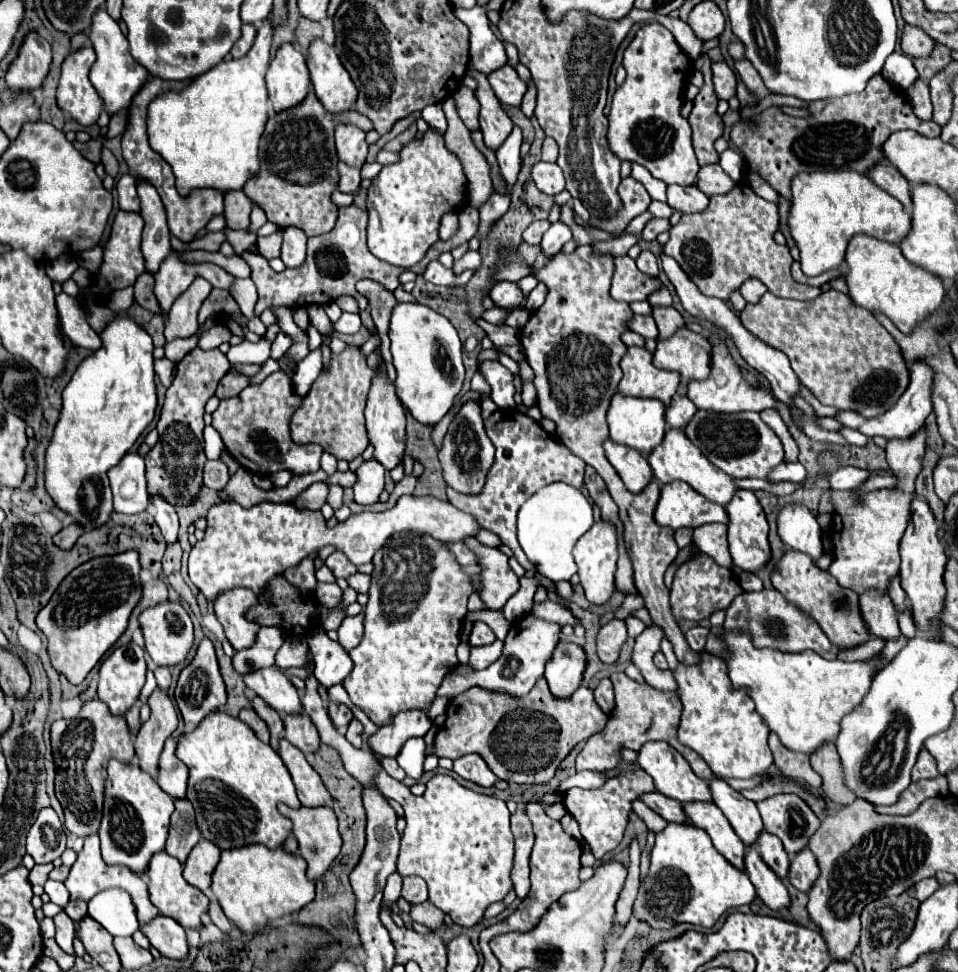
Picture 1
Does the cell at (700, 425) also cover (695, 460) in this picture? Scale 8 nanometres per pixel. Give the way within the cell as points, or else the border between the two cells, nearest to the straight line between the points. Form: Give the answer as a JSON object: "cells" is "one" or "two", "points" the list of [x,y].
{"cells":"two","points":[[684,430],[688,440],[691,440],[691,443],[698,447],[701,453],[715,467],[718,467],[735,480]]}

